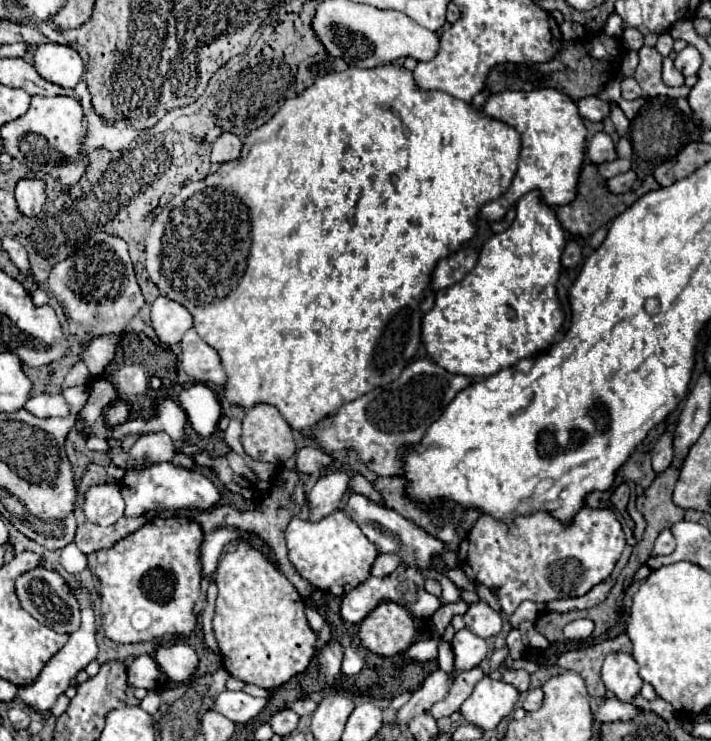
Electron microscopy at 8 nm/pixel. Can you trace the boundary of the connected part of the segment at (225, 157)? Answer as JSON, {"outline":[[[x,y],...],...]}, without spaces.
{"outline":[[[225,132],[221,134],[215,144],[213,144],[213,152],[211,152],[211,162],[217,162],[217,164],[225,164],[229,160],[235,160],[239,158],[241,154],[241,138],[231,134],[231,132]]]}

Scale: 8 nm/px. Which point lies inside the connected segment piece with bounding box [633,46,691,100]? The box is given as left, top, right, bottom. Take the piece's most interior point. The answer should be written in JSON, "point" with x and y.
{"point":[648,74]}

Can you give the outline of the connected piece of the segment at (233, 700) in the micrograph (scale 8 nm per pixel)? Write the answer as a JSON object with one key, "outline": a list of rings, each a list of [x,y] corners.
{"outline":[[[225,690],[223,694],[217,696],[213,710],[221,712],[229,720],[233,720],[235,724],[245,724],[251,718],[255,718],[257,714],[261,714],[263,708],[267,708],[267,706],[269,706],[267,698],[253,698],[247,692]]]}

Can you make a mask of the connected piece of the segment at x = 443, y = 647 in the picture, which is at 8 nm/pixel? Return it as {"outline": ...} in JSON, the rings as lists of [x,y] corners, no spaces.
{"outline":[[[439,638],[439,668],[445,670],[445,672],[453,672],[451,666],[453,666],[453,650],[451,650],[451,644],[443,638]]]}

